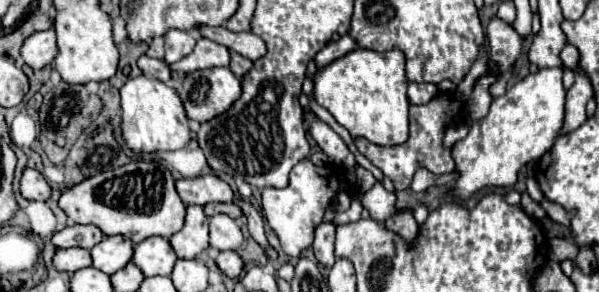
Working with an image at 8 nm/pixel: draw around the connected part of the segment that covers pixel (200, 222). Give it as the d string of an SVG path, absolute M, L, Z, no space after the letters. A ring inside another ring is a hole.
M189 205L185 225L171 239L171 245L179 259L195 259L209 247L209 217L201 205Z

